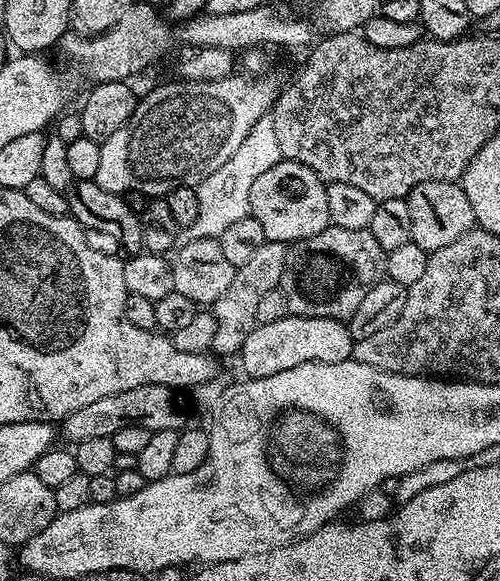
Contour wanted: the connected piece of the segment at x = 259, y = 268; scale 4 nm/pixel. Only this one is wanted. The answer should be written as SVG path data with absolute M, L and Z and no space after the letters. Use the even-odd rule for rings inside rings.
M265 240L261 243L261 248L245 264L236 268L229 291L225 291L225 295L221 295L221 299L217 299L213 306L217 319L217 335L213 335L210 347L212 354L238 354L245 339L249 339L249 331L253 331L256 327L257 305L269 291L282 286L283 268L287 266L288 256L289 249L284 242Z

